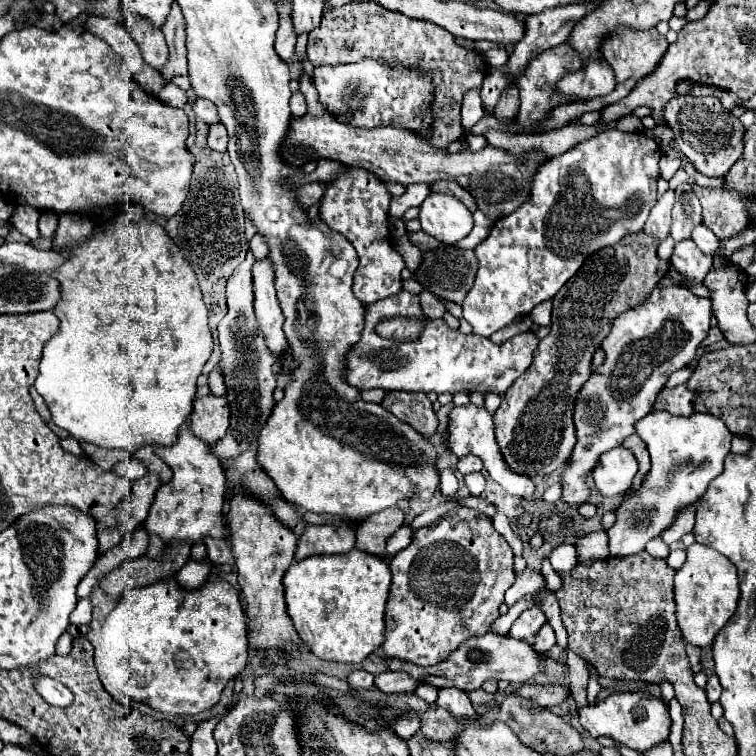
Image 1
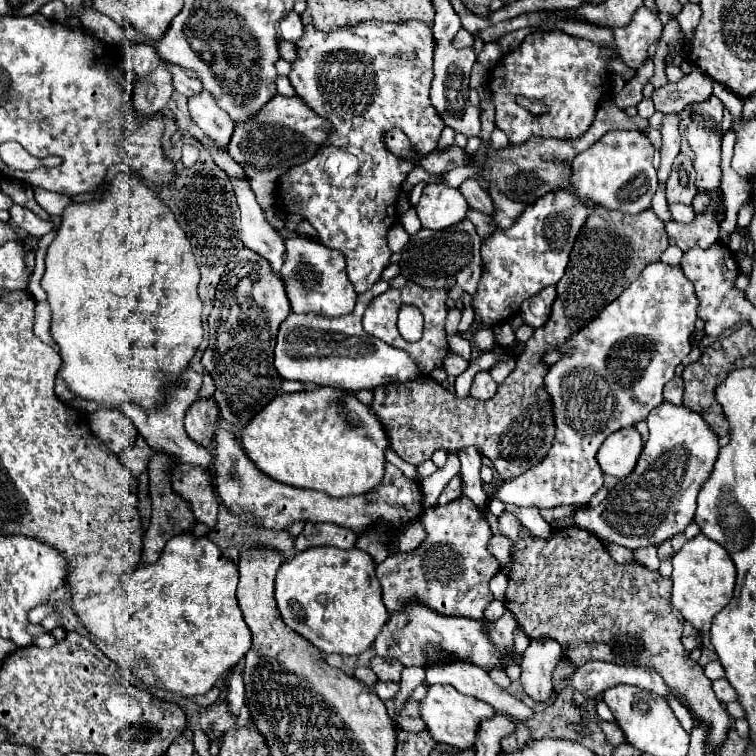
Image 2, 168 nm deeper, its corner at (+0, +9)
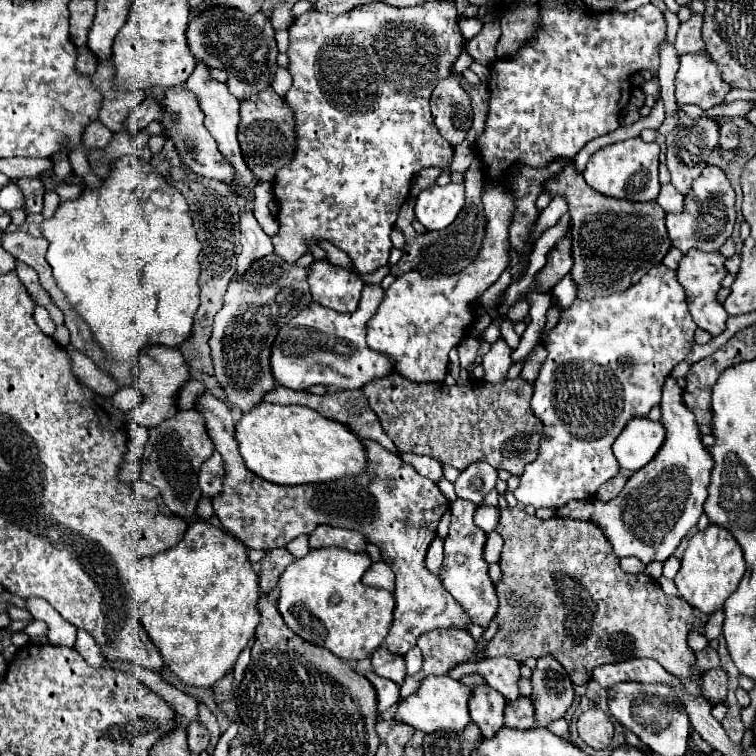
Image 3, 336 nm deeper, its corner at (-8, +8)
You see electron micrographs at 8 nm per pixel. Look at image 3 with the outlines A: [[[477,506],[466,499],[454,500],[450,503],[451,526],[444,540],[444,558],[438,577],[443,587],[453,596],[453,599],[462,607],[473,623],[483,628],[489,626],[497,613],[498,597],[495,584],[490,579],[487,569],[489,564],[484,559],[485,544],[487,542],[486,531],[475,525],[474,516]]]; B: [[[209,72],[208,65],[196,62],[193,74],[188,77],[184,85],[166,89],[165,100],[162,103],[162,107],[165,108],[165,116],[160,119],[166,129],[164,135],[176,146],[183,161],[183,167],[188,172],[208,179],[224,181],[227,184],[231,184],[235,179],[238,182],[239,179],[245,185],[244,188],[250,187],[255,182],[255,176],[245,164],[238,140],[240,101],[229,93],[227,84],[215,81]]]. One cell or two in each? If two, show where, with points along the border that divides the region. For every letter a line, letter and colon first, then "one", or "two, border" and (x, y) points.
A: one
B: two, border (184, 84), (196, 99), (203, 115), (204, 128), (233, 168), (235, 178)

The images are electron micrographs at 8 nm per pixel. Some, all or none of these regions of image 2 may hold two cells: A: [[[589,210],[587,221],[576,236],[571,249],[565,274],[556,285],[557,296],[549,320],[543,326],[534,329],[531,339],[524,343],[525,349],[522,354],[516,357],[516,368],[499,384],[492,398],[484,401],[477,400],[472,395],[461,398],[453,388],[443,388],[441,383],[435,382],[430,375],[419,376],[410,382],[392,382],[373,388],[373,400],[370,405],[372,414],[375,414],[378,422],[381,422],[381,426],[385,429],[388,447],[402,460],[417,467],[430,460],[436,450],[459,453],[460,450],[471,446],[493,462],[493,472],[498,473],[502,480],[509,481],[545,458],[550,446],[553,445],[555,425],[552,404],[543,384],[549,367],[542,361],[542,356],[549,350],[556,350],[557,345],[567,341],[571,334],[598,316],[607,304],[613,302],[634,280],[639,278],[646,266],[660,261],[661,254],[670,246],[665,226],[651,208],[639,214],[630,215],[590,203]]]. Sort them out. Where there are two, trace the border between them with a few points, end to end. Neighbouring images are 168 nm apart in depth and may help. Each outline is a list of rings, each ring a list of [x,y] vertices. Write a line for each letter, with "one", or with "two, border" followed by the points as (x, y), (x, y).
A: one

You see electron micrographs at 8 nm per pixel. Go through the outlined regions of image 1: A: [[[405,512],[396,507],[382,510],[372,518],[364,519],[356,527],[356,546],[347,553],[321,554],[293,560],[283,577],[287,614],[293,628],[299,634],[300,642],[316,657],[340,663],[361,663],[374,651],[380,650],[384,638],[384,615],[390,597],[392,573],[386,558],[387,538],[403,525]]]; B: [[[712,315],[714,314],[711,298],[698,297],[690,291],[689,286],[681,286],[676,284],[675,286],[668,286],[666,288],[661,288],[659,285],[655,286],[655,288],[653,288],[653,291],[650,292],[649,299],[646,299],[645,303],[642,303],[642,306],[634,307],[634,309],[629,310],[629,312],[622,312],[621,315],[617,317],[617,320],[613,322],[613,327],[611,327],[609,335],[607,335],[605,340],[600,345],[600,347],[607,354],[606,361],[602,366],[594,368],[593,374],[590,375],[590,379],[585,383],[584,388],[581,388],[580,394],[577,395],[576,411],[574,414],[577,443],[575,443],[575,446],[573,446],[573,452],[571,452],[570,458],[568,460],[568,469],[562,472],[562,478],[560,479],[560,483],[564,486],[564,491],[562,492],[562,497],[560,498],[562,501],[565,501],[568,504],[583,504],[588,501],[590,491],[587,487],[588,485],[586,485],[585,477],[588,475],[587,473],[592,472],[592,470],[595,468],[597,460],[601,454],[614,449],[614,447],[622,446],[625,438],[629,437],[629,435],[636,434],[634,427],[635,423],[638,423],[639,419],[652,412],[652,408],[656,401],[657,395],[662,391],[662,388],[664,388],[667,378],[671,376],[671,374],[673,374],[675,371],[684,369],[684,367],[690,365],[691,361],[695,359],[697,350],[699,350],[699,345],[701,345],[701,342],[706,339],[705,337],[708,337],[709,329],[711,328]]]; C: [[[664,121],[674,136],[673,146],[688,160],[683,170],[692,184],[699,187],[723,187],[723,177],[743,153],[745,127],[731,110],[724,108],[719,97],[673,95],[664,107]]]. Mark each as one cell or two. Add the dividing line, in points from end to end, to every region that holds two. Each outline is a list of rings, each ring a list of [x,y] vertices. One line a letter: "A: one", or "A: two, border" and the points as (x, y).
A: two, border (356, 545), (362, 550), (385, 558)
B: one
C: two, border (689, 160), (698, 171), (710, 177), (719, 176), (721, 178)

